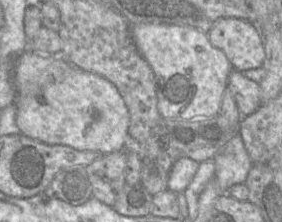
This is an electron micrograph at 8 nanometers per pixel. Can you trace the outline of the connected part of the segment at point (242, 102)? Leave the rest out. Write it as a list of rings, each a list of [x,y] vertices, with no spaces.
[[[231,70],[227,87],[242,116],[253,114],[262,104],[260,84],[248,79],[239,70]]]

